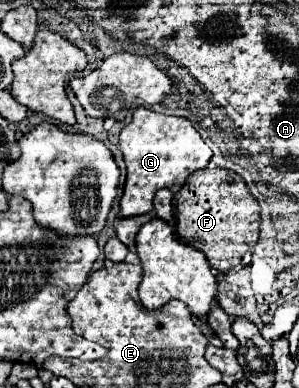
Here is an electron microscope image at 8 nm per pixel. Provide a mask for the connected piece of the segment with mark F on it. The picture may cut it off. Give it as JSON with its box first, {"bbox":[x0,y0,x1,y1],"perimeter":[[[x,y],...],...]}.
{"bbox":[174,167,260,273],"perimeter":[[[218,167],[194,171],[186,179],[186,185],[174,195],[174,201],[178,235],[200,249],[216,271],[226,273],[234,269],[260,237],[260,203],[254,199],[244,179],[234,171]]]}

